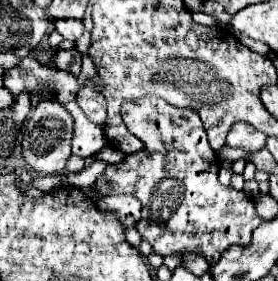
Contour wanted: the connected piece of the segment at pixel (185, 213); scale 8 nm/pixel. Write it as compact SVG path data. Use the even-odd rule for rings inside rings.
M149 94L139 100L123 102L121 118L129 132L143 132L141 140L145 150L111 164L105 174L97 178L95 186L107 196L135 194L143 204L149 204L149 210L159 210L159 236L151 238L151 246L157 254L195 252L203 254L209 264L217 264L221 252L229 246L251 244L251 234L259 226L255 202L245 192L219 184L219 162L207 142L197 110L175 108L163 98Z

